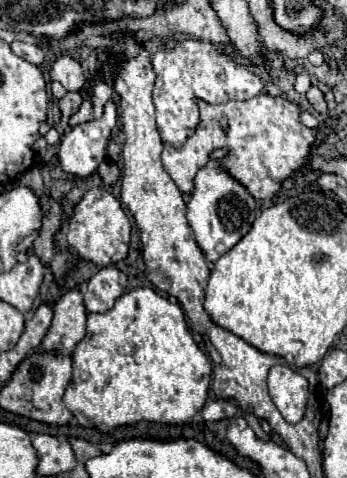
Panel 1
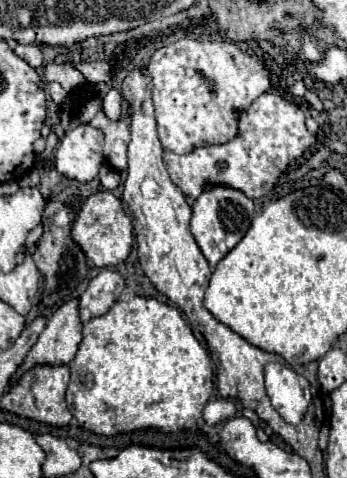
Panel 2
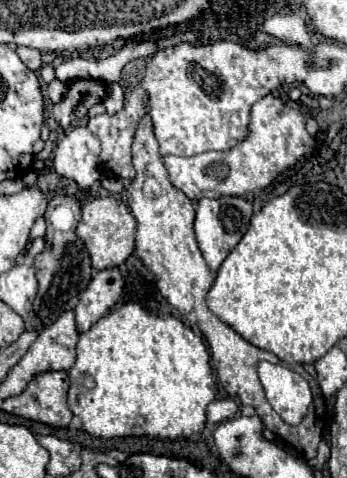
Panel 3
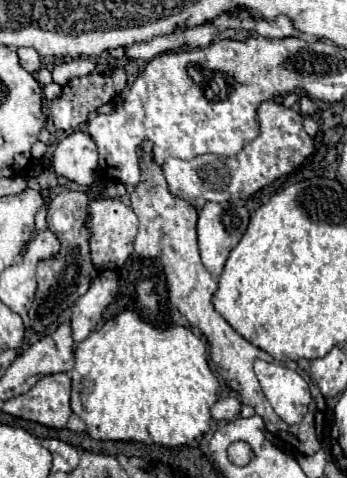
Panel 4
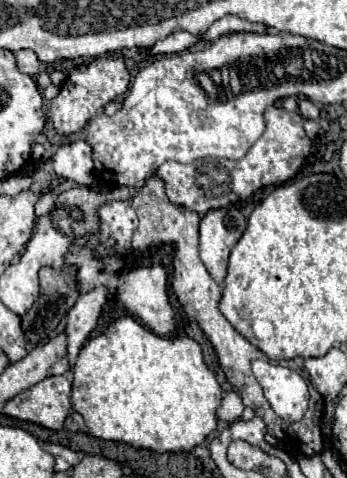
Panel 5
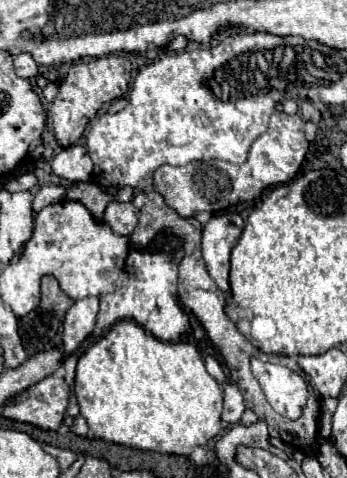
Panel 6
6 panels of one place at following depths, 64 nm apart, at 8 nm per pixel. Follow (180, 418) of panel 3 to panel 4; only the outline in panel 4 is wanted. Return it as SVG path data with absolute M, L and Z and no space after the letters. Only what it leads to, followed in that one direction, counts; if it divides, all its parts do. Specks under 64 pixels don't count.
M122 310L120 314L116 314L114 318L102 322L94 332L90 332L88 338L84 338L78 346L76 346L76 364L70 372L72 376L72 410L74 414L78 414L84 424L86 424L86 432L96 438L96 440L136 440L136 442L146 442L146 444L162 444L162 446L182 446L182 444L190 444L196 438L200 438L206 430L210 430L210 406L218 400L218 378L214 376L214 372L208 366L206 360L206 344L196 338L192 334L192 330L184 328L184 326L158 326L154 322L144 320L136 310Z

